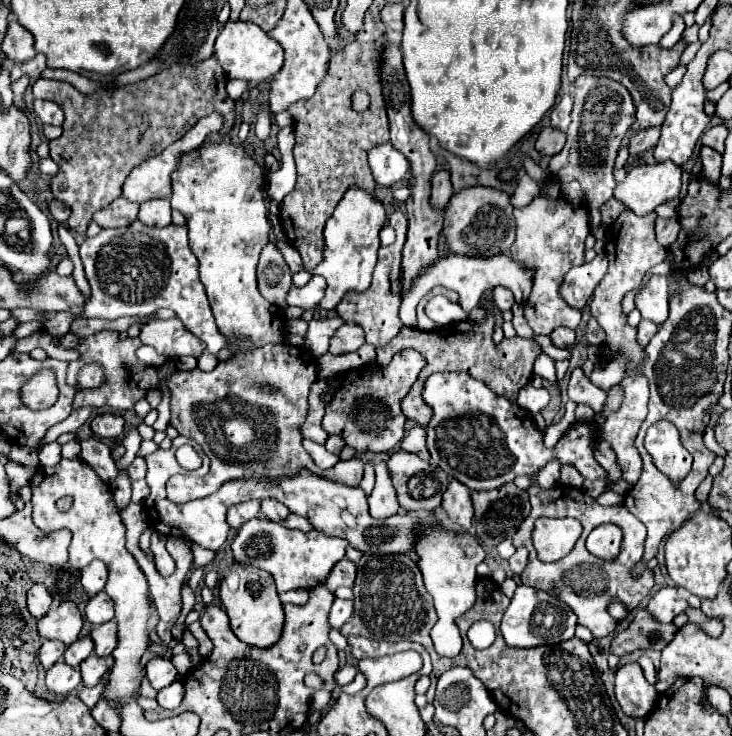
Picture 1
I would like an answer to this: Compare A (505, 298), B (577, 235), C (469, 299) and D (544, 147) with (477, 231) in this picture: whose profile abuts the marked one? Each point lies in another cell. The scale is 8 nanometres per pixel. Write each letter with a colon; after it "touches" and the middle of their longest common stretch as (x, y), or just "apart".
A: apart
B: touches (515, 231)
C: touches (476, 258)
D: apart

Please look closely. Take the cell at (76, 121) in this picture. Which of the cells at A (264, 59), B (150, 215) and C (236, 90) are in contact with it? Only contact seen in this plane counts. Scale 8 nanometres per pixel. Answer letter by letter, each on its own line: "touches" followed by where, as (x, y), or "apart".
A: touches (221, 66)
B: apart
C: touches (229, 93)

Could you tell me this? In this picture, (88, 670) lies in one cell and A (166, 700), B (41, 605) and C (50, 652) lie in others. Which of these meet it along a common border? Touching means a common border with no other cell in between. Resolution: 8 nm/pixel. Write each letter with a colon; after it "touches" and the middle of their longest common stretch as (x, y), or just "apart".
A: apart
B: apart
C: apart

